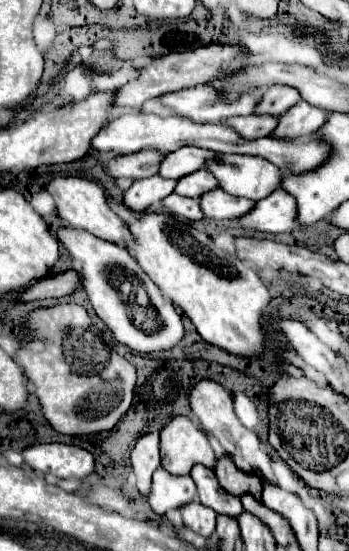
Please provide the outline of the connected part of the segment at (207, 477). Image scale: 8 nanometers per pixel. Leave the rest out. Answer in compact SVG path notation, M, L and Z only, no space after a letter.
M198 464L192 468L190 476L198 486L198 498L204 506L212 508L216 514L226 514L230 518L238 518L238 514L242 514L240 498L226 494L226 490L222 490L222 486L218 484L214 472Z

